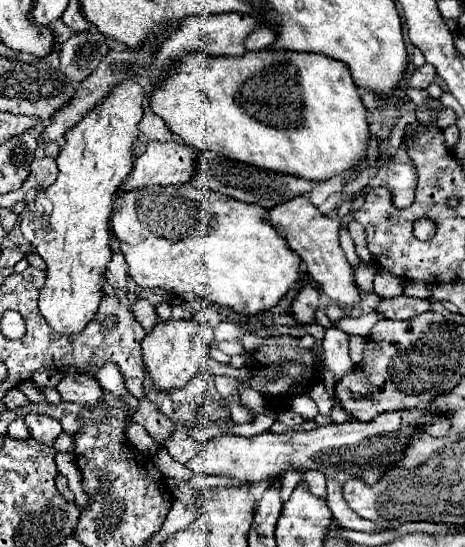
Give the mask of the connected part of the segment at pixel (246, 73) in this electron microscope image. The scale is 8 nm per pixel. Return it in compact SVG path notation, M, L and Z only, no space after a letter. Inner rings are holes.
M260 50L246 52L244 56L208 56L204 52L190 52L186 58L176 60L170 66L166 78L152 88L148 98L154 114L164 118L168 128L180 136L184 144L198 150L212 150L266 170L324 182L344 170L358 168L366 156L370 138L366 108L348 68L324 54ZM270 114L282 114L282 120L276 124L270 120Z

